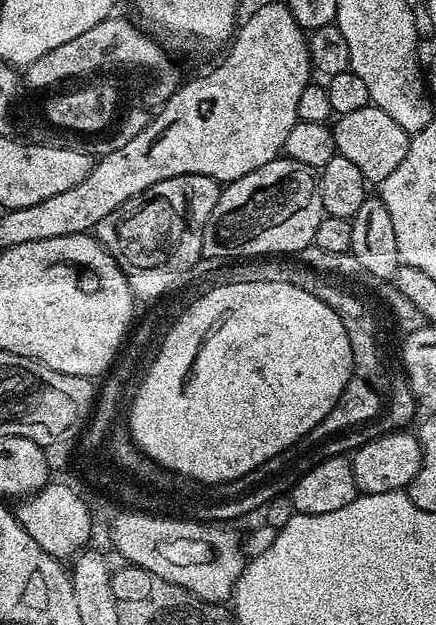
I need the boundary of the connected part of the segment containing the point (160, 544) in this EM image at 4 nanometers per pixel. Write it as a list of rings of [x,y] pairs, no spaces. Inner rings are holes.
[[[132,508],[119,511],[111,518],[111,540],[126,563],[155,572],[155,576],[179,584],[179,588],[205,602],[225,604],[232,599],[233,589],[247,561],[240,535],[214,523],[195,522],[177,516],[165,518],[163,514]]]

